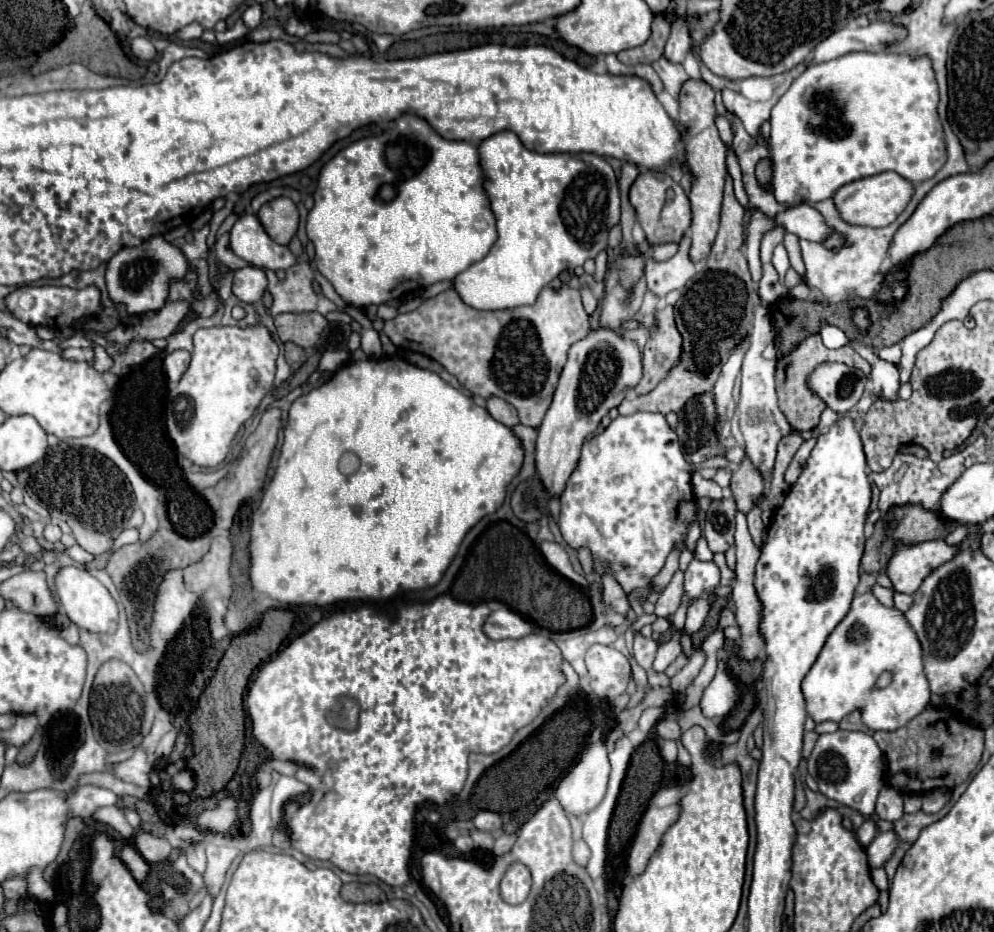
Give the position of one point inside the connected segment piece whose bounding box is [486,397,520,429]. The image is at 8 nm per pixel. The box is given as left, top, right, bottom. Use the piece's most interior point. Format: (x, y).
(501, 411)

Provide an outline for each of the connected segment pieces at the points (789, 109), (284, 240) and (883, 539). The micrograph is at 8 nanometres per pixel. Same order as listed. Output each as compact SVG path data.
M854 51L854 53L846 53L846 55L842 55L838 59L832 59L832 61L810 65L798 79L794 79L790 89L772 107L772 119L770 119L772 131L770 131L768 147L770 147L772 159L774 159L772 189L774 189L776 201L780 205L788 207L788 209L796 207L796 205L800 205L804 201L818 203L818 201L830 199L840 187L844 187L844 185L848 185L852 181L858 181L858 179L864 179L864 177L872 177L872 175L878 175L878 173L884 173L884 171L896 171L902 177L910 179L912 183L922 183L926 179L932 179L942 169L942 163L946 163L946 137L944 137L944 127L942 127L940 117L938 117L938 101L940 101L938 83L936 83L936 75L934 75L934 69L932 69L932 59L928 55L914 57L910 53Z
M276 197L264 203L258 211L258 219L266 233L280 245L288 245L298 229L298 209L288 197Z
M918 505L894 507L886 515L882 515L880 521L876 523L874 535L866 541L866 549L864 549L864 557L862 557L860 565L862 565L862 569L866 573L878 573L878 571L882 571L886 567L888 557L890 557L890 553L892 553L892 549L894 549L894 545L898 541L902 541L902 543L922 543L922 541L946 537L956 527L958 527L958 523L942 519L940 513L932 511L932 509L924 509L924 507L918 507Z

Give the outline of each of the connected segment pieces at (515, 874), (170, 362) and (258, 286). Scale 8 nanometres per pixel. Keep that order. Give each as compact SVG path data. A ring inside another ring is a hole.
M520 863L510 865L500 885L502 899L508 903L522 903L530 893L530 883L532 883L530 871L524 865Z
M172 351L164 359L164 369L166 369L166 375L172 383L180 381L180 377L184 375L188 365L190 365L190 353L188 351Z
M244 267L234 273L234 285L232 291L242 303L256 303L262 299L262 293L266 291L266 275L258 267Z

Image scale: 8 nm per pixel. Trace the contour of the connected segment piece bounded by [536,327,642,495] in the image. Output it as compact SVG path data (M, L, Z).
M590 329L584 339L574 343L568 351L568 361L562 369L554 399L538 429L536 441L536 471L550 495L560 495L568 477L572 475L582 443L588 433L594 433L604 415L618 407L630 385L642 379L642 353L636 341L622 337L612 329Z

